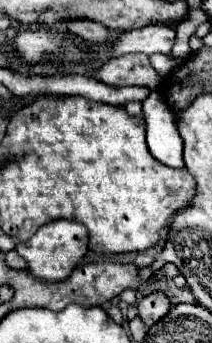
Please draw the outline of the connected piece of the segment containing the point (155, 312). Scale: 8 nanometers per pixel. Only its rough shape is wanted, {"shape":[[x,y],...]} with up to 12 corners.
{"shape":[[153,292],[139,302],[147,326],[159,322],[171,310],[163,292]]}

